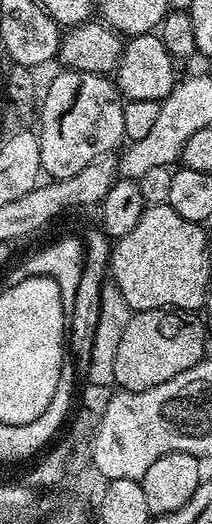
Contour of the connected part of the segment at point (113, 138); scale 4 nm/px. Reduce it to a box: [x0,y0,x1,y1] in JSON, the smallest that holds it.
[39,68,126,181]

